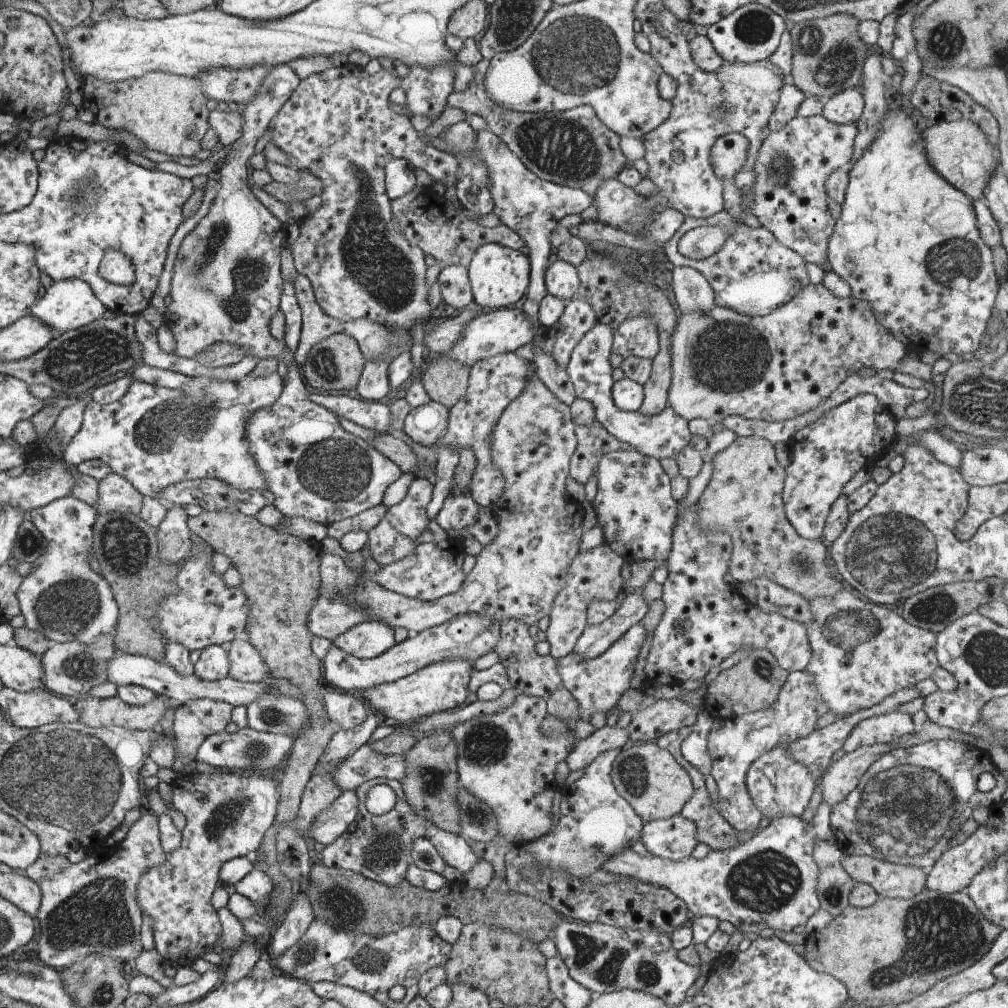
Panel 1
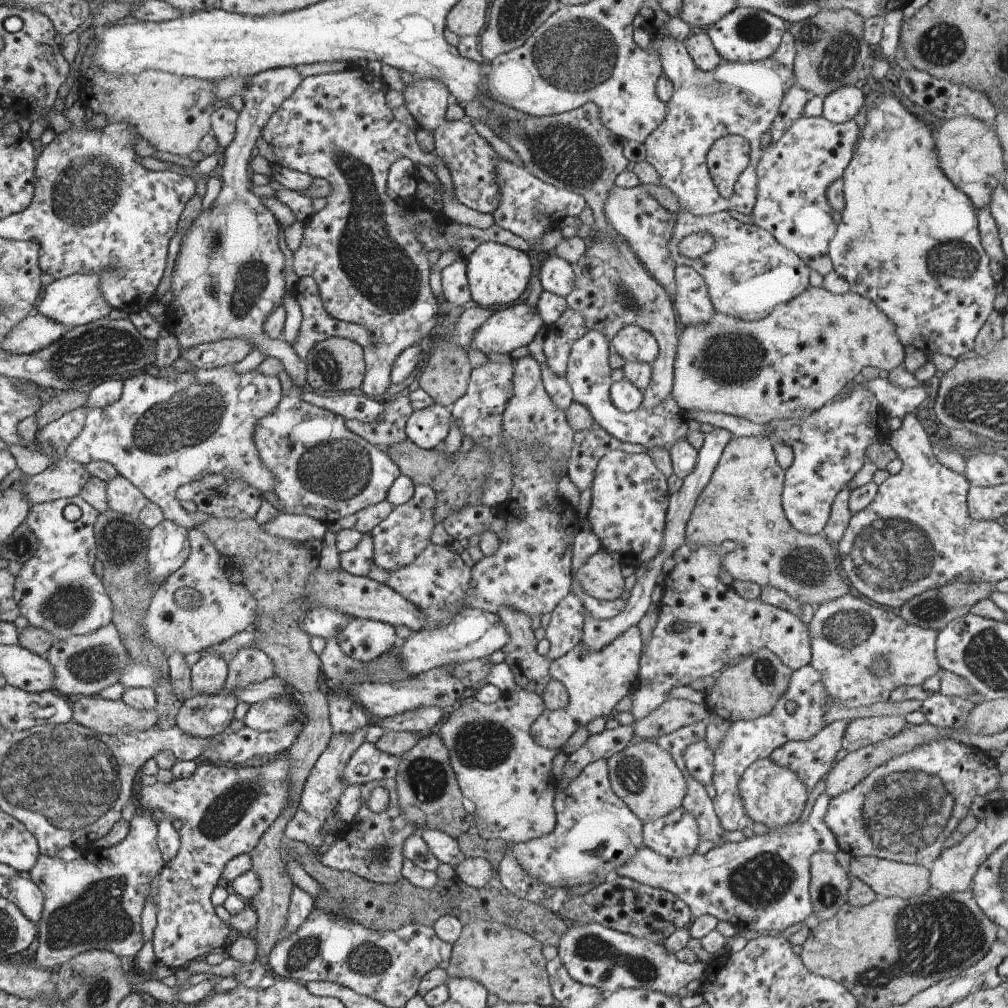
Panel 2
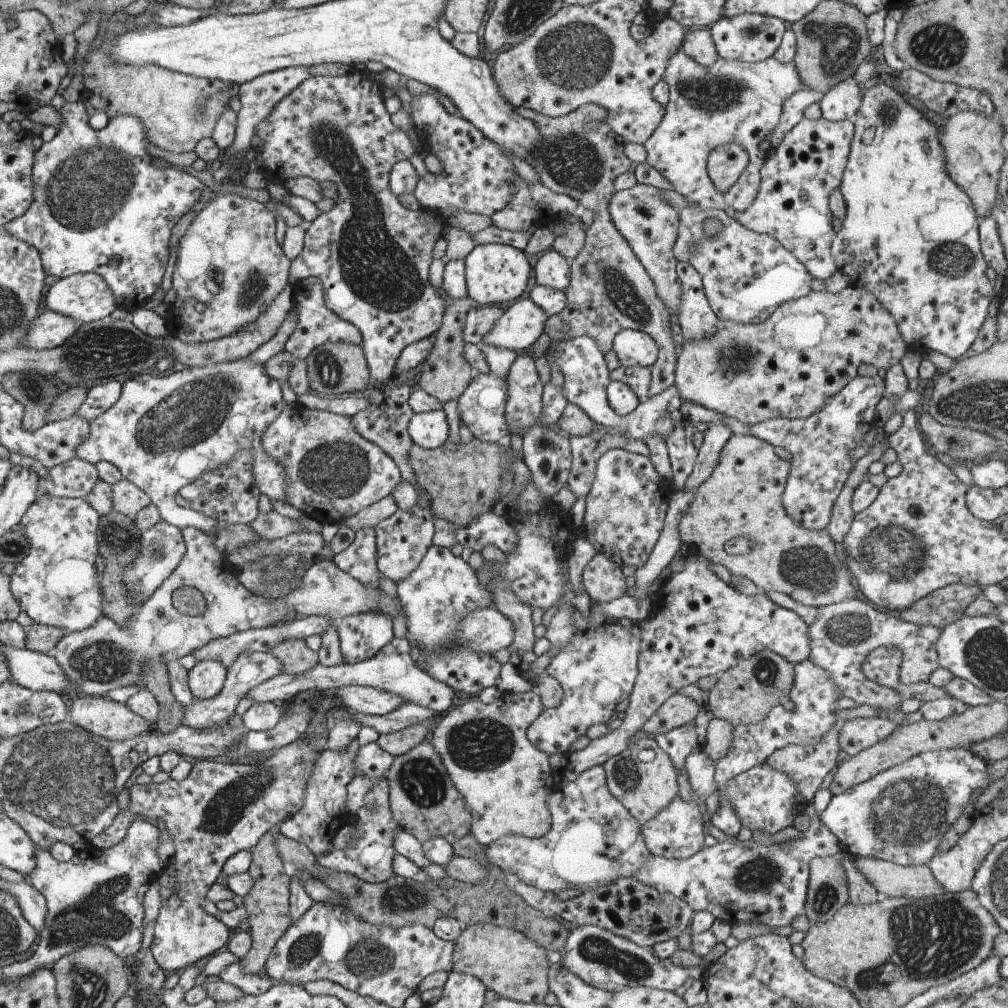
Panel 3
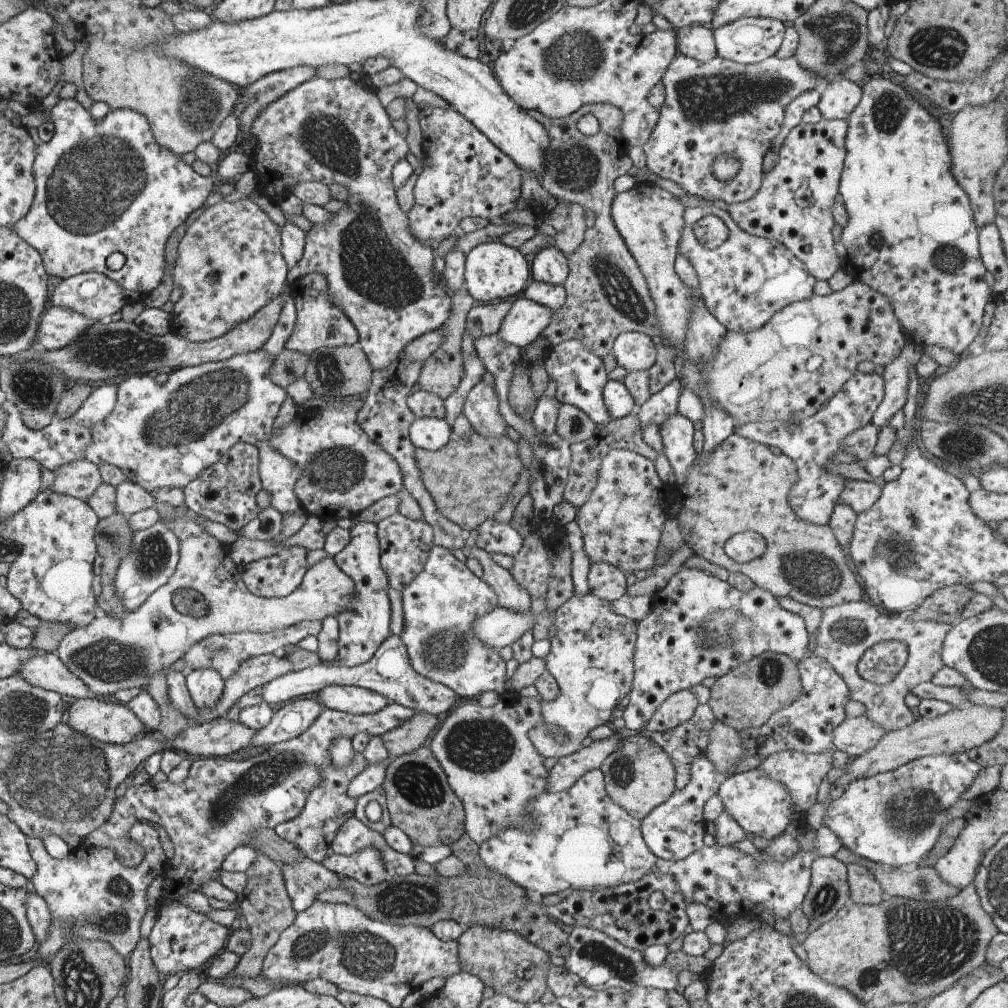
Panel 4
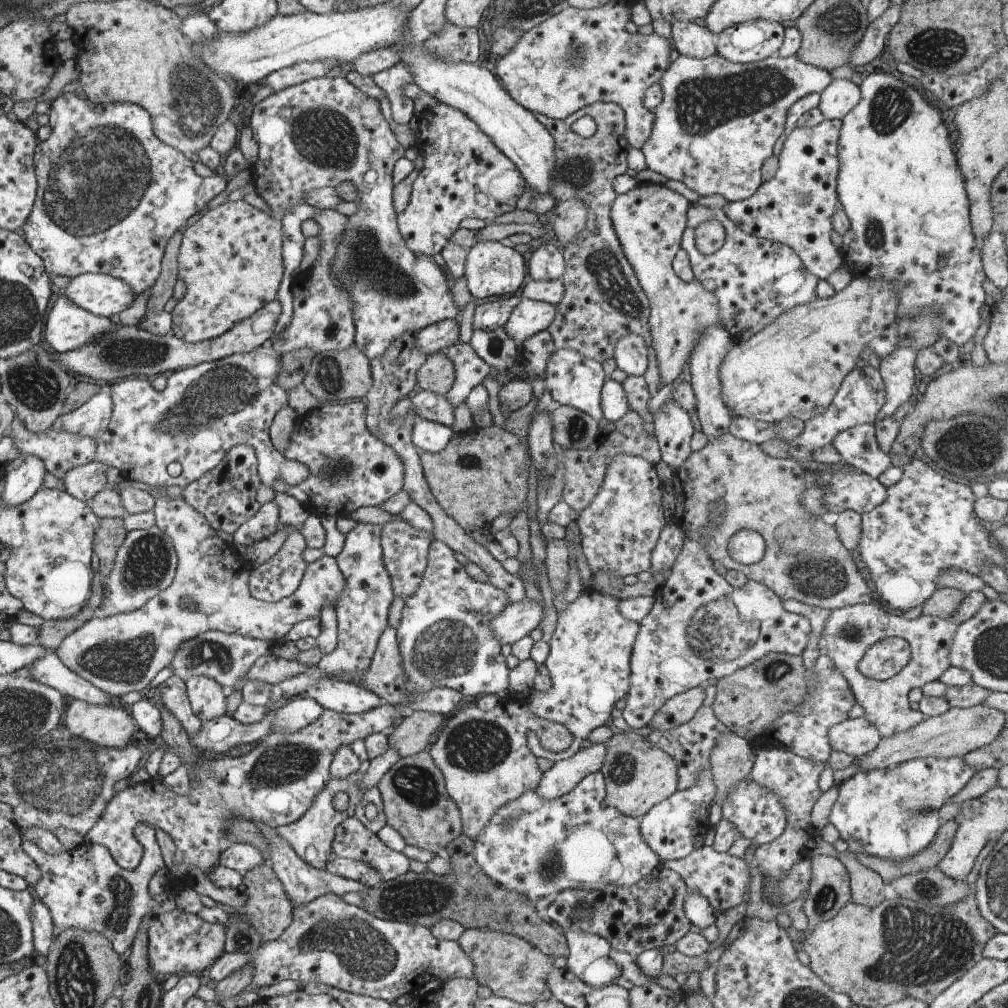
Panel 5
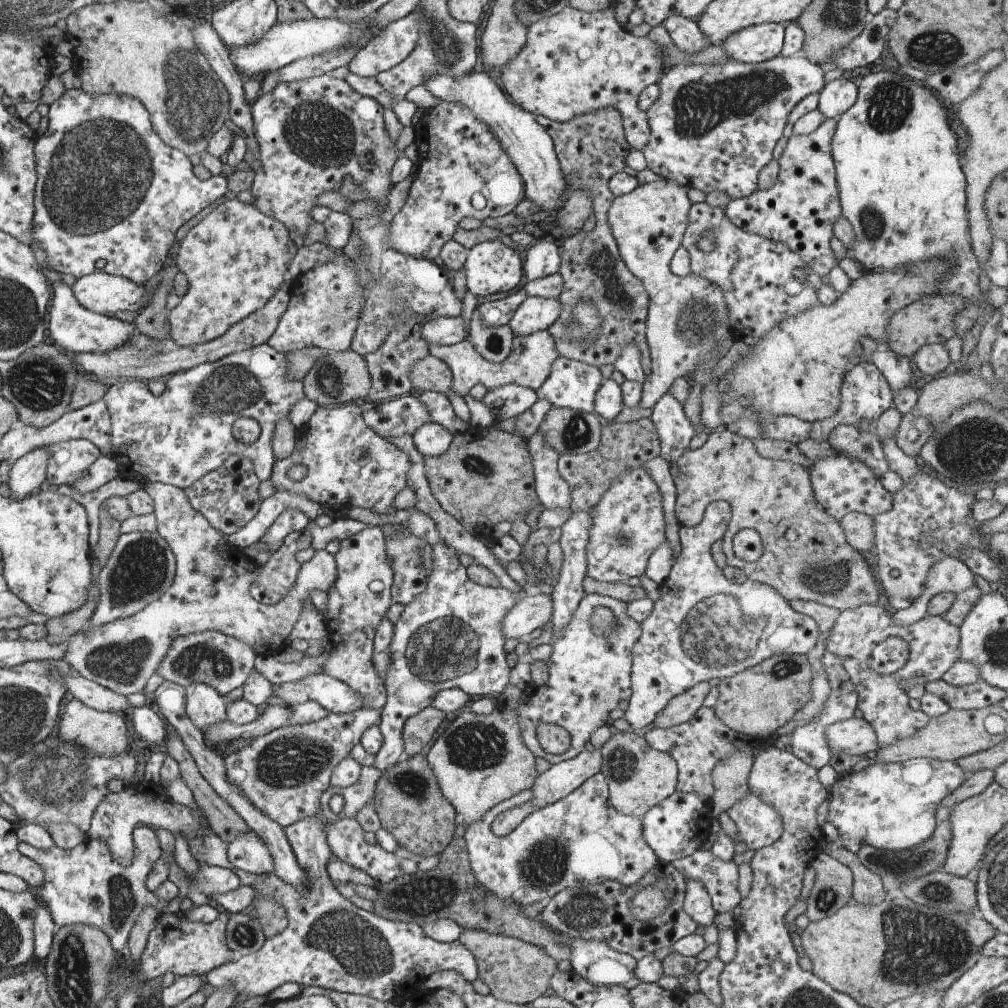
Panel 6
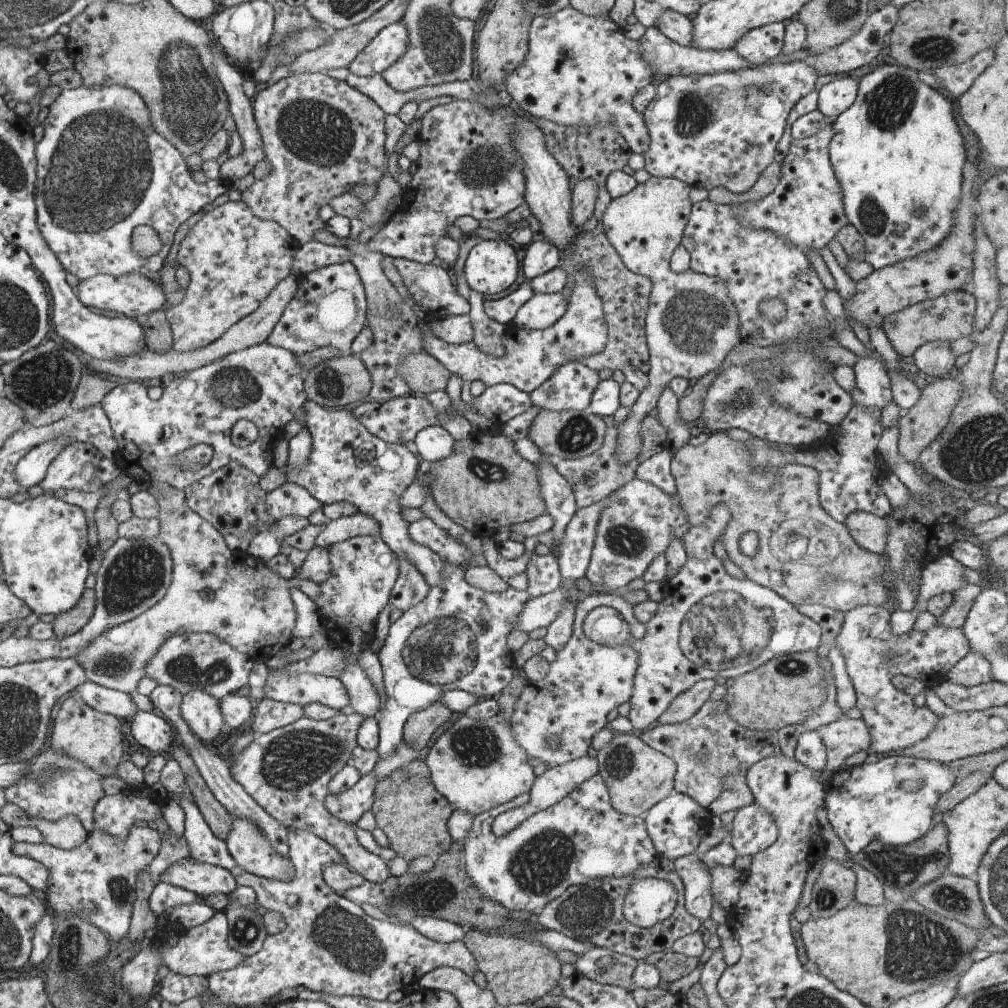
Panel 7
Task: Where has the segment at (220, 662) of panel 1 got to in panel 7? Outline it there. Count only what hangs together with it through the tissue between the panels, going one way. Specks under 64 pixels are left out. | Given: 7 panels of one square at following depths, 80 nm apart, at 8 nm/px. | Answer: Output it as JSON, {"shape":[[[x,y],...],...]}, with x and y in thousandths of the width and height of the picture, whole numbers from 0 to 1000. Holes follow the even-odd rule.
{"shape":[[[188,684],[182,689],[179,708],[191,727],[200,736],[208,739],[220,726],[223,718],[218,703],[217,693],[204,686]]]}

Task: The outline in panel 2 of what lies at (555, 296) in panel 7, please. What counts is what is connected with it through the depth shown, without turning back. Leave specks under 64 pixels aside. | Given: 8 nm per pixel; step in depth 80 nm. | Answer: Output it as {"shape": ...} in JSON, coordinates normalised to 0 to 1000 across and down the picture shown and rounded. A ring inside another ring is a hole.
{"shape":[[[522,299],[499,304],[471,329],[466,345],[477,347],[483,353],[488,350],[506,352],[512,345],[524,343],[539,321],[533,306]]]}

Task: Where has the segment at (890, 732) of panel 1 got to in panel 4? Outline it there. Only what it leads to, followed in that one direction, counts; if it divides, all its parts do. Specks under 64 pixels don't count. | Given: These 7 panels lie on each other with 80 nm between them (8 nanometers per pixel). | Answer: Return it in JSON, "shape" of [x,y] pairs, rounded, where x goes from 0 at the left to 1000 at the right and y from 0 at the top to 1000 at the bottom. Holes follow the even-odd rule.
{"shape":[[[859,709],[840,712],[826,727],[826,741],[839,746],[843,752],[851,751],[864,744],[879,728],[879,724],[865,716]]]}

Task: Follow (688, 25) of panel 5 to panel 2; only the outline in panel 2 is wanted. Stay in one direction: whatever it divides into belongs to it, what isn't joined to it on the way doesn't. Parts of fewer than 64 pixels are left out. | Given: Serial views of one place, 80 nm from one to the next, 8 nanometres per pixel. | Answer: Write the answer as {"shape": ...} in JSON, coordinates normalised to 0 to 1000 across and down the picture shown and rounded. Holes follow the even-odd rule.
{"shape":[[[690,29],[679,43],[689,64],[697,70],[708,70],[710,66],[718,64],[700,29]]]}

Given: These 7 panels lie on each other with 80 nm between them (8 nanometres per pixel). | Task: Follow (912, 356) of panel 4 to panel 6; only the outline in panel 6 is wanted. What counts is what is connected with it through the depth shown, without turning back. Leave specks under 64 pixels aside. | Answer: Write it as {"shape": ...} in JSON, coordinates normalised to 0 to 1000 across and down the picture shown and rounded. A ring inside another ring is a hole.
{"shape":[[[868,347],[862,353],[879,374],[886,393],[888,394],[897,384],[903,383],[904,367],[903,356],[896,354],[885,347]]]}

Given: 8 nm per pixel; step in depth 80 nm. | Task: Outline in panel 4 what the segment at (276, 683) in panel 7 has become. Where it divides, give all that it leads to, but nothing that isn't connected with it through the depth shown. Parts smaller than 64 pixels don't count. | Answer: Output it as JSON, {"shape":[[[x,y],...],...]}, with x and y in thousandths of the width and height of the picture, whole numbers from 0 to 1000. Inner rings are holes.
{"shape":[[[327,680],[315,686],[315,691],[325,703],[348,709],[364,709],[387,697],[377,688],[349,680]]]}

